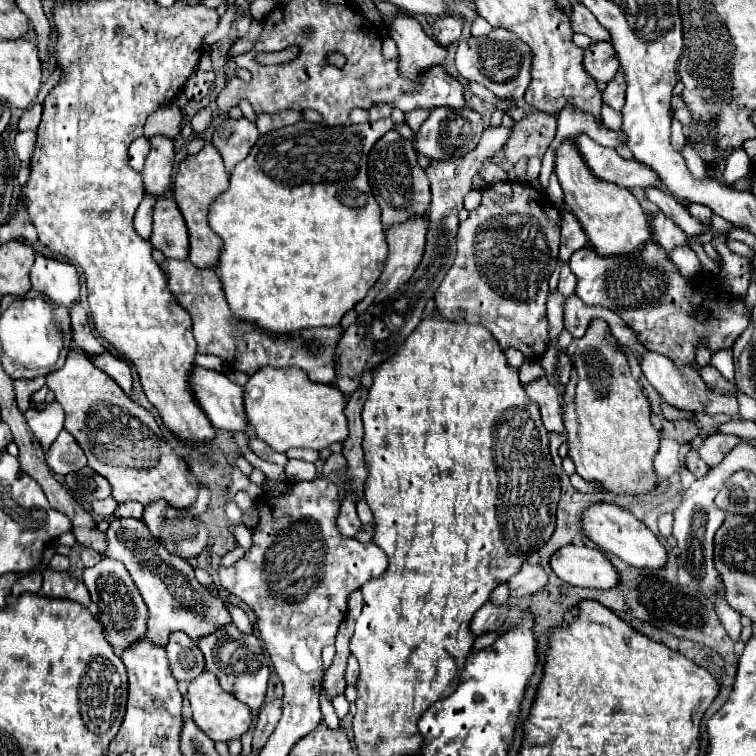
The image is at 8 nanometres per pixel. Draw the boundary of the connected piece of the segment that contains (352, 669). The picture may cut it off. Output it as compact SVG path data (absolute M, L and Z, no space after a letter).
M350 655L350 657L348 657L348 667L346 667L346 683L352 685L352 687L356 687L358 675L360 675L360 671L358 671L358 661L356 661L354 655Z

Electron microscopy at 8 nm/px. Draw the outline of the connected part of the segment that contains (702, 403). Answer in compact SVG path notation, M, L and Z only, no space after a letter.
M648 351L642 359L640 359L640 367L642 373L646 375L646 379L652 383L652 387L662 395L662 399L678 409L686 409L692 411L696 415L716 415L716 413L728 413L734 419L740 419L738 415L738 401L736 397L728 397L728 395L720 395L714 389L710 389L704 379L696 373L694 367L682 365L678 367L672 359L668 359L666 355Z

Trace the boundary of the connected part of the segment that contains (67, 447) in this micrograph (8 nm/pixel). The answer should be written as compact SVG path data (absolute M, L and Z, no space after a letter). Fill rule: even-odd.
M62 431L56 443L52 443L48 451L48 465L56 475L68 475L86 467L86 455L68 431Z

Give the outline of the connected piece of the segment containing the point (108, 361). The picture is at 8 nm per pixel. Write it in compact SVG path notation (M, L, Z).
M104 353L104 355L96 355L96 357L90 357L90 361L106 371L122 389L126 395L132 395L132 373L130 373L130 367L126 361L122 361L120 357L112 355L112 353Z

